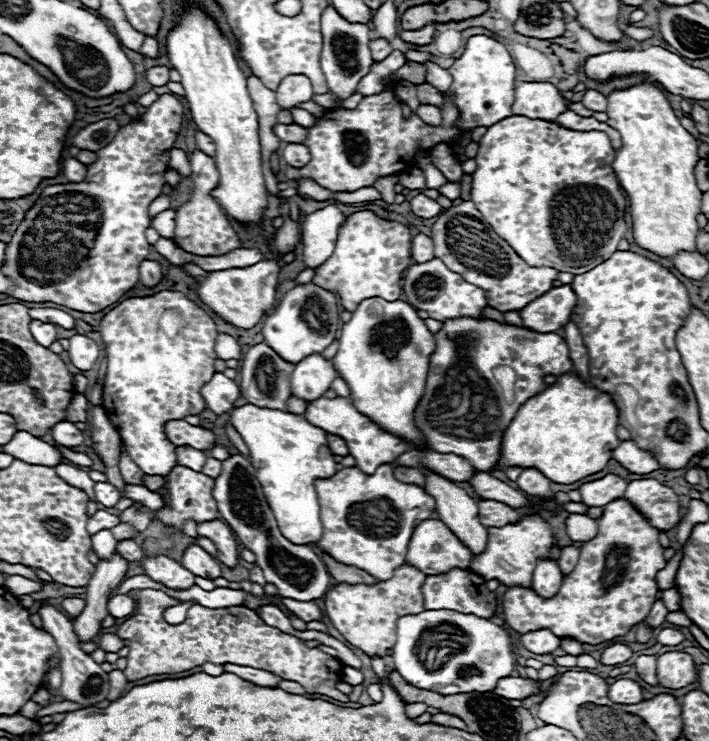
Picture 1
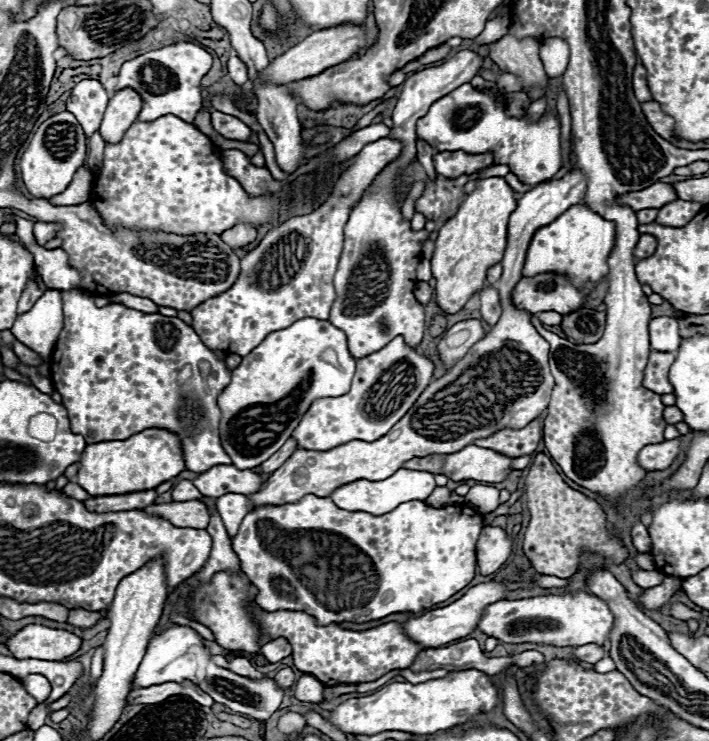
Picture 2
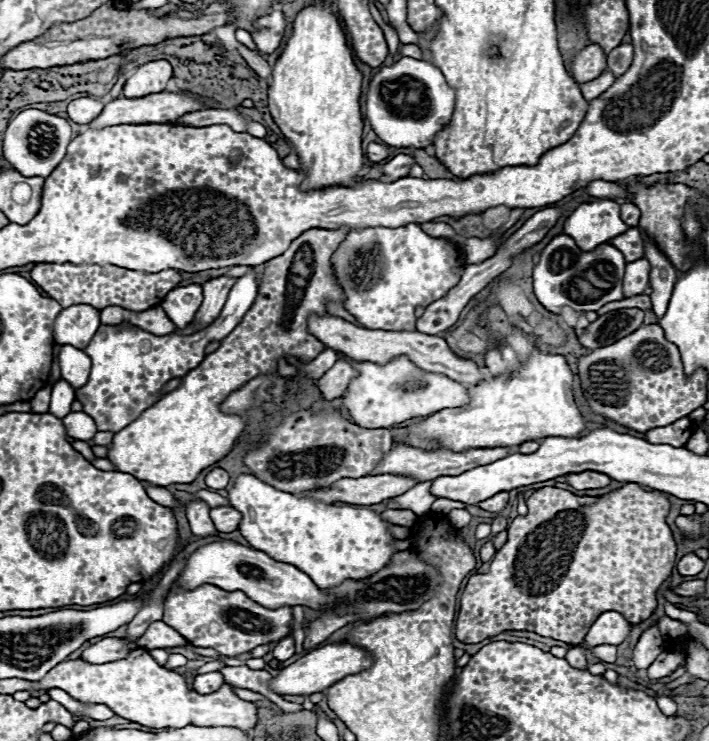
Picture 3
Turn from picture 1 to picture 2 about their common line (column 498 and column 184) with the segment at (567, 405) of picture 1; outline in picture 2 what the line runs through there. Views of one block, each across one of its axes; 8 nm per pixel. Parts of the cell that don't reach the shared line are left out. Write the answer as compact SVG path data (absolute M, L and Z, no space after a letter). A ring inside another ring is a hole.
M146 428L126 440L110 440L88 444L82 452L78 484L92 496L128 494L128 490L150 490L166 480L172 480L186 470L182 442L178 434L164 428Z

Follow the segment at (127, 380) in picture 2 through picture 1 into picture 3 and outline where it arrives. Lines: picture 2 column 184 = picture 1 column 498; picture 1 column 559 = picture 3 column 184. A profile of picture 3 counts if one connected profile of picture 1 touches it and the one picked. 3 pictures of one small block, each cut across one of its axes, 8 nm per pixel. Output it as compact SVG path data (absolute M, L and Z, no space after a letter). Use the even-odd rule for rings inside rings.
M252 272L238 278L212 326L190 336L178 332L154 336L152 332L146 332L138 326L118 328L102 324L92 342L84 348L84 352L92 358L92 372L88 382L76 390L76 400L82 402L82 410L94 418L98 430L108 430L114 434L120 432L164 396L162 388L170 380L186 376L204 360L206 344L226 338L240 324L240 318L244 318L244 314L250 310L256 294L258 284Z

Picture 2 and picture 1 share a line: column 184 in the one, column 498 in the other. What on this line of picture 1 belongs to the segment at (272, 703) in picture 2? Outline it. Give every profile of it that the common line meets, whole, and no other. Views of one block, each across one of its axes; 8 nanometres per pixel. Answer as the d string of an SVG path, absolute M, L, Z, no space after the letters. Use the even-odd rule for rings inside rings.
M424 610L416 616L398 620L398 638L392 648L394 670L412 686L420 690L432 690L442 696L464 692L492 692L500 678L506 678L514 670L514 656L510 650L510 636L502 626L474 614L462 614L454 610Z

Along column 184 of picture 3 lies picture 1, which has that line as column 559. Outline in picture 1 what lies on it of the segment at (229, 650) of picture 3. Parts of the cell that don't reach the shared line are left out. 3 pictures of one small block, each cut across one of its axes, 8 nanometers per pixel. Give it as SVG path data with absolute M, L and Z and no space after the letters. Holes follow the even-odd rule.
M618 498L610 502L610 506L604 506L604 514L602 518L598 518L596 538L582 542L578 564L568 576L564 576L564 582L558 594L554 594L552 598L542 598L532 588L522 588L522 586L506 588L502 596L504 620L512 630L520 634L546 628L558 638L572 638L592 646L614 640L618 636L628 634L634 624L642 622L648 616L658 592L656 574L664 566L666 566L666 560L664 560L664 548L658 542L658 530L652 528L624 498Z

